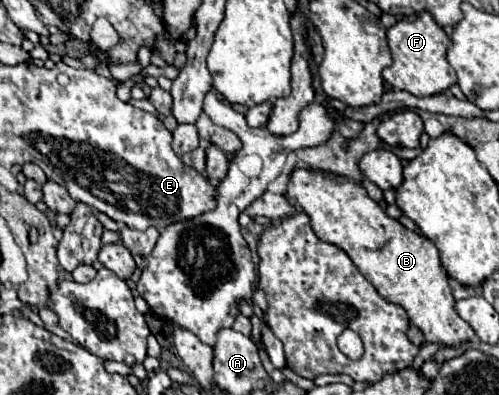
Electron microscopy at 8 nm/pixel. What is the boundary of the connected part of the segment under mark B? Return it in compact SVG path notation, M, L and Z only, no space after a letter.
M296 168L288 180L286 198L290 206L300 206L310 216L312 230L320 240L342 248L388 302L400 304L408 312L410 322L422 330L426 342L458 346L474 338L468 322L454 310L456 300L440 272L436 246L390 218L360 184L350 180L338 182L320 170Z

